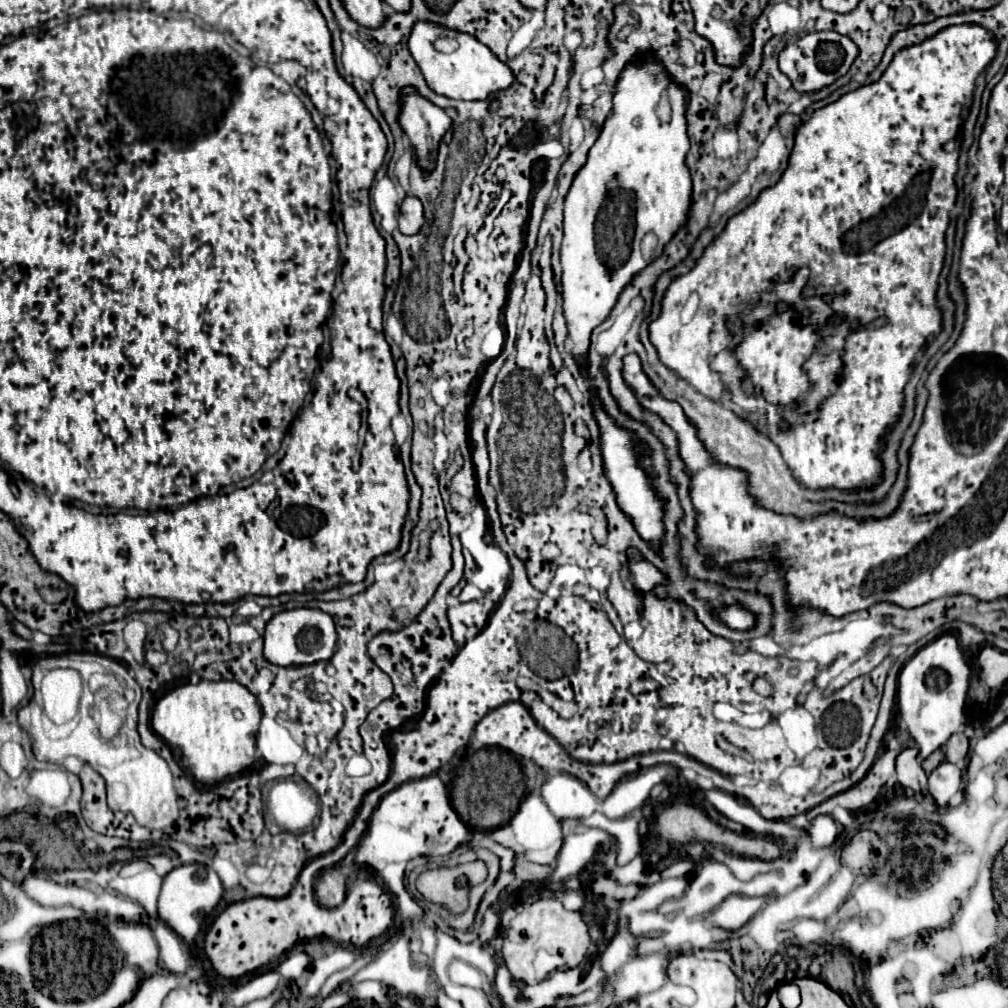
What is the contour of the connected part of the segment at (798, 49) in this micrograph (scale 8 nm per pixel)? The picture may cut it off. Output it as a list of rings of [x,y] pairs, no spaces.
[[[813,32],[797,40],[795,44],[789,44],[779,54],[779,70],[789,76],[793,88],[799,94],[811,94],[825,86],[831,86],[835,80],[845,76],[855,62],[859,54],[859,48],[855,42],[847,36],[841,36],[837,32]]]

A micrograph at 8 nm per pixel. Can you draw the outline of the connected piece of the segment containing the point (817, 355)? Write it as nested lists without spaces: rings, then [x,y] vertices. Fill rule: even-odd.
[[[961,24],[961,26],[951,26],[951,28],[945,28],[945,30],[941,30],[941,32],[939,32],[939,34],[937,34],[937,36],[933,36],[933,38],[929,38],[929,40],[925,40],[925,42],[923,42],[923,44],[917,44],[917,46],[911,46],[911,48],[905,48],[905,50],[901,50],[901,52],[897,52],[897,54],[895,54],[895,58],[893,58],[893,62],[891,62],[891,64],[889,64],[889,68],[887,68],[887,70],[885,70],[885,74],[883,74],[883,76],[881,76],[881,78],[879,78],[879,80],[877,80],[877,82],[873,82],[873,84],[869,84],[869,86],[863,86],[863,88],[859,88],[859,90],[855,90],[855,92],[849,92],[849,94],[845,94],[845,96],[843,96],[843,98],[841,98],[841,100],[837,100],[837,102],[835,102],[835,104],[829,104],[829,106],[825,106],[825,108],[821,108],[821,110],[817,110],[817,112],[813,112],[813,114],[811,114],[811,116],[809,116],[809,118],[807,118],[807,120],[805,120],[805,122],[803,122],[803,124],[801,124],[801,126],[799,126],[799,130],[797,130],[797,136],[795,136],[795,148],[793,148],[793,152],[791,152],[791,158],[789,158],[789,166],[787,166],[787,170],[785,170],[785,172],[783,172],[783,176],[781,176],[781,180],[779,180],[779,182],[777,182],[777,184],[775,184],[775,186],[773,186],[773,188],[767,188],[767,190],[763,190],[763,192],[761,192],[761,194],[759,194],[759,198],[757,198],[757,202],[753,202],[753,204],[751,204],[751,208],[747,208],[747,210],[743,210],[743,212],[739,212],[739,214],[737,214],[737,216],[733,216],[733,218],[731,218],[731,220],[729,220],[729,222],[727,222],[727,226],[725,226],[725,230],[723,230],[723,232],[721,232],[721,236],[719,236],[719,238],[717,238],[717,240],[715,240],[715,242],[713,242],[713,244],[711,244],[711,246],[709,246],[709,248],[707,248],[707,250],[705,250],[705,252],[703,252],[703,256],[701,256],[701,260],[699,260],[699,262],[697,262],[697,266],[695,266],[695,268],[693,268],[693,270],[691,270],[691,272],[689,272],[689,274],[685,274],[685,276],[681,276],[681,278],[677,278],[677,280],[673,280],[673,282],[671,282],[671,286],[669,286],[669,288],[667,288],[667,292],[665,292],[665,298],[663,298],[663,304],[661,304],[661,316],[659,316],[659,318],[657,318],[657,320],[655,320],[655,322],[651,322],[651,324],[649,324],[649,336],[651,336],[651,342],[653,342],[653,344],[655,344],[655,348],[657,348],[657,352],[659,352],[659,358],[661,358],[661,360],[663,360],[663,364],[665,364],[665,366],[667,366],[667,368],[671,368],[671,370],[673,370],[673,372],[675,372],[675,374],[677,374],[677,376],[679,376],[679,378],[685,378],[685,380],[689,380],[689,382],[691,382],[691,384],[693,384],[693,386],[695,386],[695,388],[697,388],[697,390],[699,390],[699,392],[701,392],[701,394],[705,394],[705,396],[709,396],[709,398],[727,398],[727,402],[729,402],[729,396],[731,396],[731,392],[719,392],[719,390],[713,390],[713,384],[723,384],[723,381],[725,381],[725,382],[726,382],[726,383],[728,383],[728,384],[729,384],[729,386],[730,386],[730,388],[731,388],[731,390],[732,390],[732,392],[734,392],[734,396],[731,396],[731,397],[730,397],[730,400],[731,400],[731,401],[733,401],[733,402],[734,402],[734,403],[737,403],[737,404],[738,404],[738,405],[739,405],[739,406],[740,406],[740,407],[743,407],[743,412],[744,412],[744,414],[754,414],[754,413],[757,413],[757,414],[766,414],[766,411],[767,411],[767,417],[766,417],[766,418],[765,418],[765,419],[760,419],[760,420],[759,420],[759,421],[758,421],[758,423],[757,423],[757,424],[755,424],[755,425],[756,425],[756,427],[757,427],[757,429],[759,429],[759,430],[760,430],[760,431],[763,431],[763,432],[766,432],[766,433],[767,433],[767,434],[769,434],[769,435],[771,435],[771,434],[774,434],[774,433],[777,433],[777,434],[775,434],[775,436],[773,436],[773,440],[775,440],[775,442],[777,442],[777,444],[779,444],[779,448],[781,448],[781,452],[783,452],[783,460],[785,460],[785,462],[787,462],[787,466],[789,466],[789,468],[791,468],[791,472],[793,472],[793,474],[795,474],[795,476],[797,476],[797,478],[799,478],[799,482],[801,482],[801,484],[805,484],[805,486],[807,486],[807,488],[829,488],[829,486],[835,486],[835,488],[841,488],[841,490],[845,490],[845,488],[855,488],[855,486],[873,486],[873,484],[875,484],[875,482],[879,482],[879,480],[881,480],[881,460],[879,460],[879,458],[877,458],[877,452],[879,452],[879,450],[881,450],[881,448],[883,448],[883,440],[881,440],[881,434],[883,434],[883,432],[885,432],[885,430],[887,430],[887,428],[889,428],[889,426],[891,426],[891,424],[895,424],[895,422],[897,422],[897,420],[899,420],[899,416],[901,416],[901,410],[903,410],[903,406],[901,406],[901,402],[903,402],[903,386],[905,386],[905,384],[907,384],[907,380],[909,380],[909,376],[911,376],[911,372],[913,372],[913,368],[915,368],[915,366],[917,366],[917,362],[919,362],[919,360],[921,360],[921,356],[923,356],[923,352],[925,352],[925,348],[927,348],[927,346],[929,346],[929,344],[931,344],[931,342],[933,342],[933,340],[935,340],[935,336],[937,336],[937,334],[939,334],[939,332],[941,332],[941,312],[939,312],[939,308],[937,308],[937,304],[935,304],[935,292],[937,292],[937,280],[939,280],[939,272],[941,272],[941,268],[943,268],[943,260],[945,260],[945,230],[947,230],[947,226],[949,226],[949,212],[951,212],[951,208],[953,208],[953,204],[955,204],[955,198],[957,198],[957,188],[955,188],[955,182],[953,182],[953,176],[955,176],[955,172],[957,172],[957,158],[959,158],[959,142],[961,142],[961,126],[963,126],[963,120],[965,120],[965,116],[967,116],[967,112],[969,112],[969,106],[971,106],[971,100],[973,100],[973,88],[975,88],[975,80],[977,80],[977,76],[979,76],[979,74],[981,74],[981,72],[983,72],[983,70],[985,70],[985,68],[987,68],[987,66],[989,66],[989,64],[991,64],[991,60],[993,60],[993,58],[995,58],[995,38],[993,38],[993,36],[991,36],[991,32],[987,32],[987,30],[985,30],[985,28],[979,28],[979,26],[977,26],[977,24]],[[806,283],[807,283],[807,288],[805,288],[805,292],[803,292],[803,294],[807,294],[807,296],[809,296],[809,298],[806,298],[806,299],[804,299],[804,298],[802,298],[802,296],[801,296],[801,293],[802,293],[802,289],[803,289],[803,287],[804,287],[804,286],[805,286],[805,285],[806,285]],[[761,294],[766,294],[766,303],[764,303],[764,302],[762,302],[762,303],[761,303]],[[781,298],[782,298],[782,301],[785,301],[785,302],[786,302],[786,303],[788,303],[788,304],[789,304],[789,305],[790,305],[790,306],[791,306],[791,308],[792,308],[792,309],[793,309],[793,311],[794,311],[794,313],[793,313],[793,316],[791,316],[791,310],[789,310],[789,306],[787,306],[787,304],[779,304],[779,306],[777,306],[777,308],[775,308],[775,310],[773,310],[773,309],[774,309],[774,305],[775,305],[775,304],[776,304],[776,302],[777,302],[777,301],[779,301],[779,300],[781,300]],[[804,309],[807,309],[807,310],[808,310],[808,312],[809,312],[809,317],[808,317],[808,323],[809,323],[809,324],[819,324],[819,325],[821,325],[821,326],[822,326],[822,329],[821,329],[821,330],[818,330],[818,333],[819,333],[819,334],[820,334],[820,336],[821,336],[821,341],[823,341],[823,342],[818,342],[818,343],[817,343],[817,344],[816,344],[816,350],[815,350],[815,352],[814,352],[814,353],[813,353],[813,355],[812,355],[812,356],[811,356],[811,352],[813,352],[813,346],[815,346],[815,342],[817,342],[817,340],[819,340],[819,334],[817,334],[817,332],[815,332],[815,328],[817,328],[817,326],[807,326],[807,322],[805,322],[805,318],[800,318],[800,317],[801,317],[801,315],[802,315],[802,311],[803,311],[803,310],[804,310]],[[772,310],[773,310],[773,316],[769,316],[769,318],[767,318],[767,322],[765,322],[765,326],[763,326],[763,328],[761,328],[761,330],[757,330],[757,332],[745,332],[745,330],[743,330],[743,332],[741,332],[741,336],[743,336],[743,344],[741,344],[741,346],[739,346],[739,348],[737,348],[737,356],[739,356],[739,362],[741,362],[741,366],[743,366],[743,368],[745,368],[745,370],[747,370],[747,372],[749,372],[749,376],[747,376],[747,378],[743,378],[743,380],[741,380],[741,386],[740,386],[740,379],[741,379],[741,378],[742,378],[742,376],[743,376],[743,375],[744,375],[744,371],[743,371],[743,370],[741,370],[741,368],[740,368],[740,367],[739,367],[739,365],[738,365],[738,361],[737,361],[737,359],[736,359],[736,358],[735,358],[735,356],[734,356],[734,354],[733,354],[733,353],[731,353],[731,352],[729,352],[729,351],[727,351],[727,350],[731,350],[731,348],[733,348],[733,347],[734,347],[734,346],[735,346],[735,344],[736,344],[736,340],[737,340],[737,335],[738,335],[738,332],[737,332],[737,330],[735,330],[735,328],[733,328],[733,325],[736,325],[736,324],[737,324],[737,322],[743,322],[743,321],[745,321],[745,319],[746,319],[746,321],[747,321],[747,322],[750,322],[750,326],[751,326],[751,328],[752,328],[752,327],[755,327],[755,328],[760,328],[760,326],[761,326],[761,325],[762,325],[762,323],[763,323],[763,320],[764,320],[764,318],[765,318],[765,317],[766,317],[766,316],[768,316],[768,315],[769,315],[769,314],[770,314],[770,313],[771,313],[771,312],[772,312]],[[832,313],[833,313],[833,322],[835,322],[835,324],[841,324],[841,322],[842,322],[842,324],[841,324],[841,333],[839,333],[839,330],[838,330],[838,329],[834,329],[834,328],[832,328],[832,327],[830,327],[830,326],[827,326],[827,322],[826,322],[826,321],[827,321],[827,318],[828,318],[828,317],[829,317],[829,316],[831,316],[831,315],[832,315]],[[803,364],[804,364],[804,370],[805,370],[805,371],[806,371],[806,372],[807,372],[807,374],[808,374],[808,378],[809,378],[809,381],[810,381],[810,383],[811,383],[811,384],[815,384],[815,385],[814,385],[814,387],[813,387],[813,385],[812,385],[812,389],[811,389],[811,390],[812,390],[812,391],[809,391],[809,392],[807,392],[807,388],[809,388],[809,382],[807,382],[807,376],[805,376],[805,372],[803,372]],[[842,372],[843,372],[843,380],[841,380],[841,382],[839,382],[839,384],[836,384],[836,373],[842,373]],[[742,388],[743,388],[743,390],[745,390],[745,392],[747,392],[747,394],[761,394],[761,392],[763,392],[763,396],[765,396],[765,398],[767,398],[767,400],[771,400],[771,402],[779,402],[779,404],[787,404],[787,402],[795,402],[795,400],[797,400],[797,398],[799,398],[799,396],[801,396],[801,394],[803,394],[803,392],[807,392],[807,393],[806,393],[806,394],[804,394],[804,395],[803,395],[803,397],[801,397],[801,398],[800,398],[800,399],[799,399],[799,401],[798,401],[798,402],[797,402],[797,403],[796,403],[796,404],[795,404],[795,405],[794,405],[794,406],[788,406],[788,407],[786,407],[786,408],[783,408],[783,407],[781,407],[781,406],[779,406],[779,405],[774,405],[774,404],[771,404],[771,403],[768,403],[768,402],[767,402],[767,401],[766,401],[766,400],[765,400],[765,399],[764,399],[764,398],[763,398],[763,397],[758,397],[758,396],[753,396],[753,395],[747,395],[747,394],[746,394],[746,393],[744,393],[744,391],[743,391],[743,390],[742,390]],[[781,418],[785,418],[785,419],[786,419],[786,420],[787,420],[787,421],[788,421],[788,422],[785,422],[785,424],[783,424],[783,426],[779,426],[779,428],[777,428],[777,423],[778,423],[778,421],[779,421],[779,419],[781,419]]]

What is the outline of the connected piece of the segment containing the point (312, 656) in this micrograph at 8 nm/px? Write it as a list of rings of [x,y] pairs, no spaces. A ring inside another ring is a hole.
[[[311,608],[287,610],[271,618],[265,630],[265,658],[277,666],[307,666],[331,660],[335,652],[337,632],[329,614]]]

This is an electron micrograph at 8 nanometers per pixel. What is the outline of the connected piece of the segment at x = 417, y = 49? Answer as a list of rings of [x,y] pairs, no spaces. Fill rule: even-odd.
[[[417,22],[413,26],[411,38],[409,38],[409,50],[411,50],[417,66],[421,68],[429,88],[435,90],[437,94],[443,94],[453,100],[485,100],[493,92],[505,90],[505,88],[513,86],[513,82],[515,82],[515,74],[511,72],[511,68],[505,62],[501,62],[485,44],[481,44],[473,36],[467,36],[467,34],[461,34],[455,30],[447,30],[443,26],[431,24],[431,22]],[[441,36],[455,38],[459,42],[459,48],[451,54],[443,54],[443,52],[435,50],[433,40],[437,40]]]

